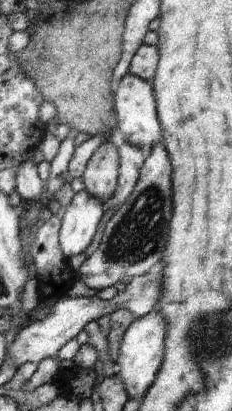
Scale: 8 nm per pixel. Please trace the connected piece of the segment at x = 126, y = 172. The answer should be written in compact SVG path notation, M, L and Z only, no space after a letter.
M124 142L120 147L117 147L118 154L118 177L114 195L101 204L101 208L107 209L117 208L135 187L138 179L138 172L145 160L145 157L150 153L149 146L134 146L128 142Z

